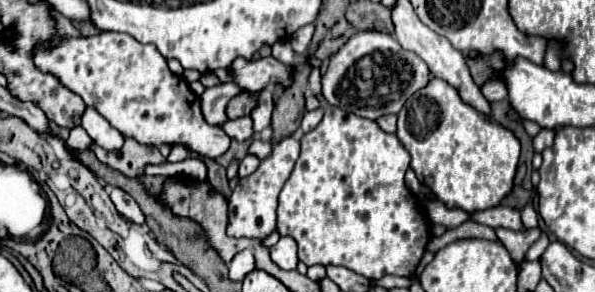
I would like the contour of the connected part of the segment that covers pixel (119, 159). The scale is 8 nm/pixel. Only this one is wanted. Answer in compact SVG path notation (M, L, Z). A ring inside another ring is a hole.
M134 139L124 141L122 149L118 151L106 151L102 147L98 147L96 143L90 147L90 151L94 151L94 155L108 167L120 171L126 177L132 179L140 179L144 177L144 167L146 165L162 165L166 163L166 159L160 155L158 147L152 145L142 145Z

